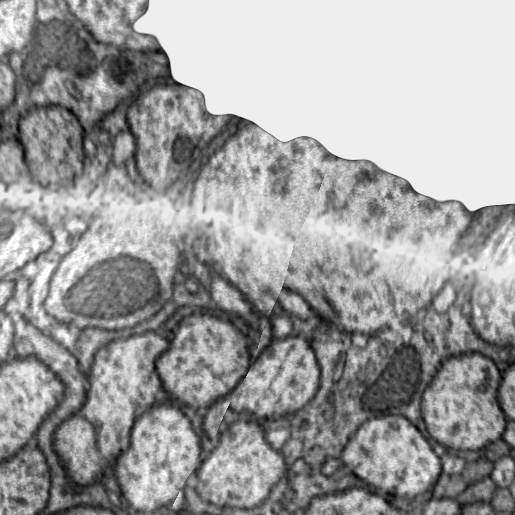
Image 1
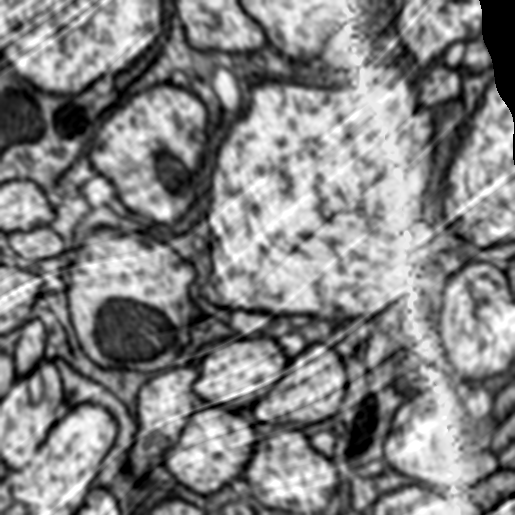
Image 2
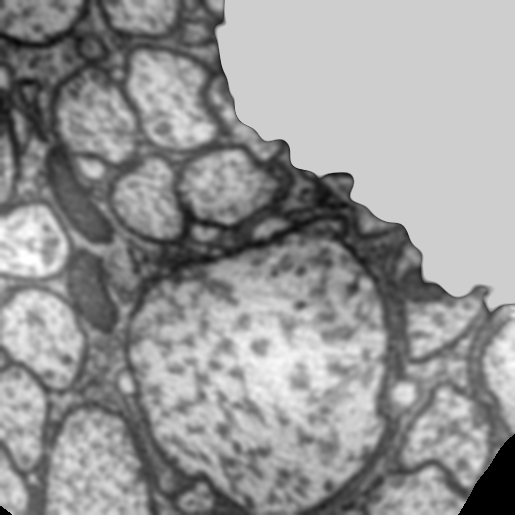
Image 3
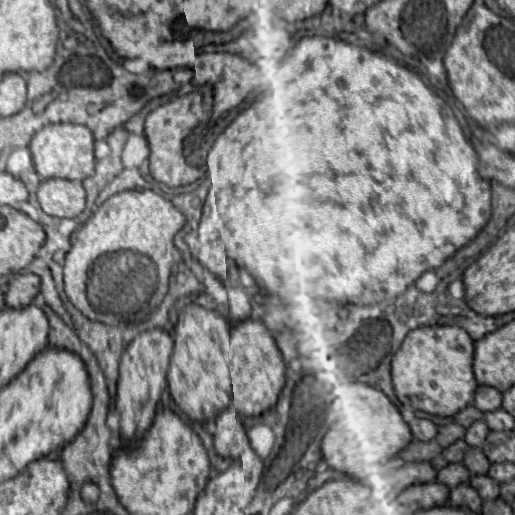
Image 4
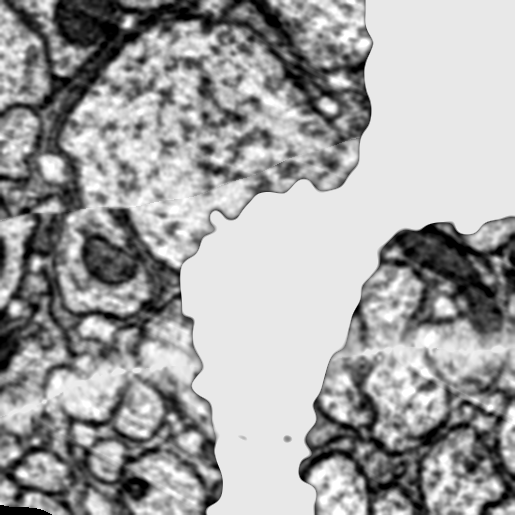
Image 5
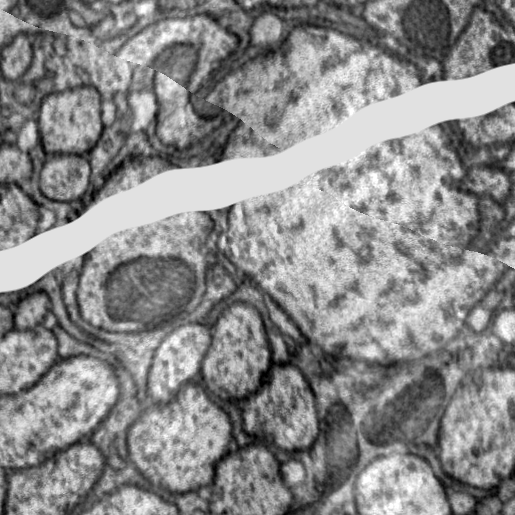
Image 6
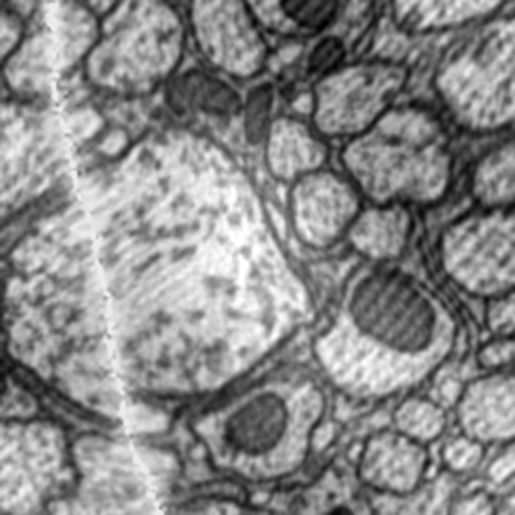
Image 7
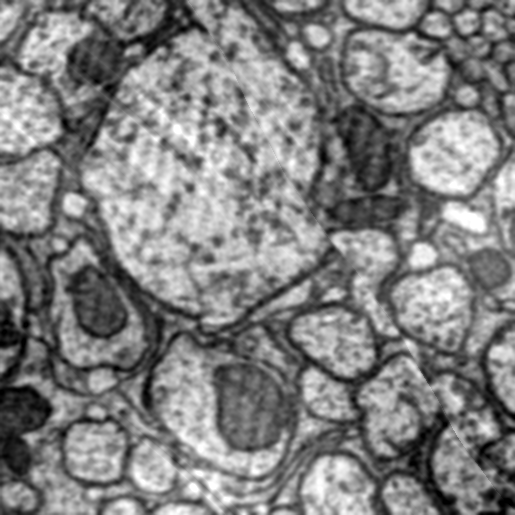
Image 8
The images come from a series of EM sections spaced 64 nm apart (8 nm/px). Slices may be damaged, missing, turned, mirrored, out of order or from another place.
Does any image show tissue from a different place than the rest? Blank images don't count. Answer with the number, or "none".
none

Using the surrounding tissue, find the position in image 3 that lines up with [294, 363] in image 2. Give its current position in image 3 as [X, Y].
[181, 215]

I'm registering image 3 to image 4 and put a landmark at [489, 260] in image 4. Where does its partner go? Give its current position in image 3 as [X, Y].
[124, 445]

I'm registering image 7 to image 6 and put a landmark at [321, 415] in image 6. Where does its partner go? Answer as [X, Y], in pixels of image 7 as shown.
[267, 132]

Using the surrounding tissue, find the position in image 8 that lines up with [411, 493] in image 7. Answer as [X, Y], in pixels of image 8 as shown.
[68, 477]

